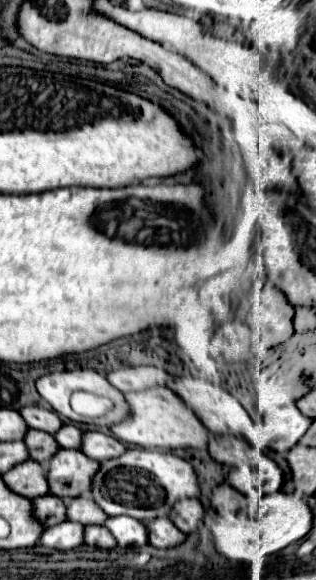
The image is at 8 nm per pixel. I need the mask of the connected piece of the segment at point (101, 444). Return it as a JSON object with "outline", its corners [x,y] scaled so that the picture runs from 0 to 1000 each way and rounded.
{"outline":[[[263,743],[256,778],[301,795],[339,795],[351,788],[377,788],[396,778],[389,764],[370,764],[358,750],[332,750],[320,743]]]}

